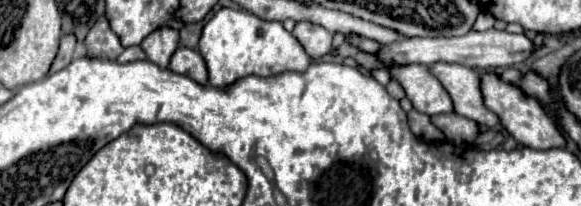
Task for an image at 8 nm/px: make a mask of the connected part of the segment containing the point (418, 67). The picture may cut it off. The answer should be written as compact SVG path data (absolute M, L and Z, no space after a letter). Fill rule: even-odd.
M388 64L386 70L390 72L392 80L396 80L396 82L404 88L406 98L412 102L412 106L414 106L418 112L424 112L424 114L428 114L428 116L452 112L452 100L450 100L448 92L442 88L442 84L440 84L438 78L430 72L428 66L424 66L424 64Z

